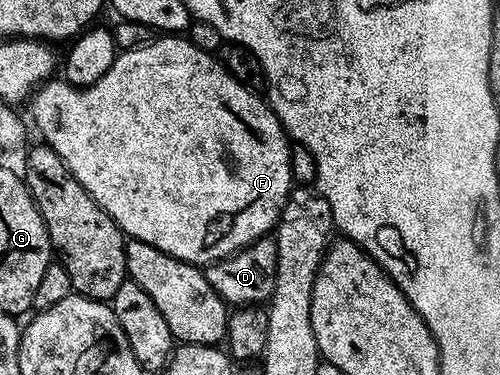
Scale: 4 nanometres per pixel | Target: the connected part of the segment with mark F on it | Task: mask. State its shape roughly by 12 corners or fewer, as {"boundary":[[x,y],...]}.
{"boundary":[[184,35],[32,121],[131,240],[207,267],[294,188],[271,104]]}

